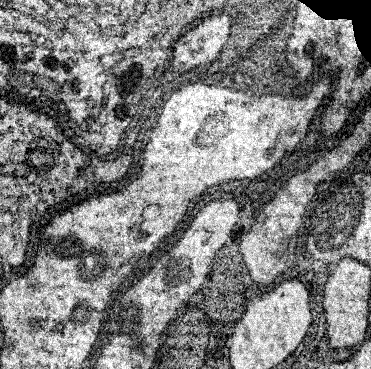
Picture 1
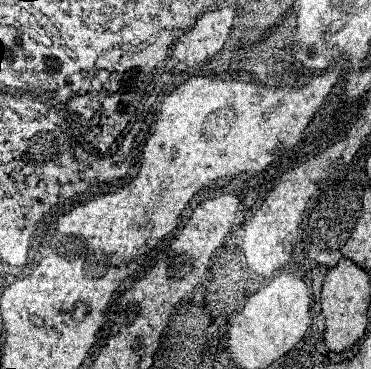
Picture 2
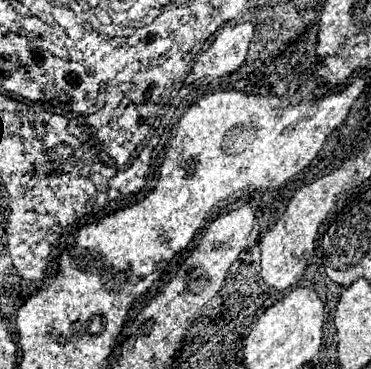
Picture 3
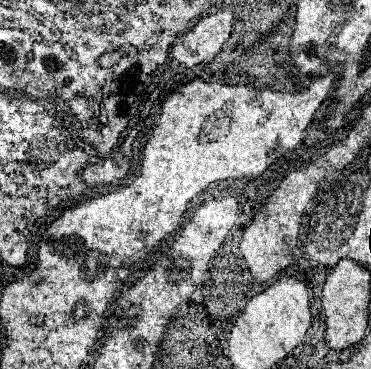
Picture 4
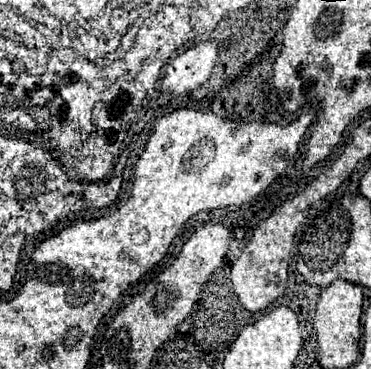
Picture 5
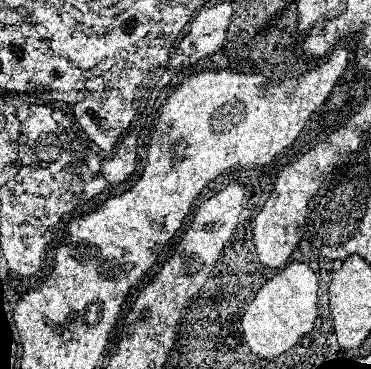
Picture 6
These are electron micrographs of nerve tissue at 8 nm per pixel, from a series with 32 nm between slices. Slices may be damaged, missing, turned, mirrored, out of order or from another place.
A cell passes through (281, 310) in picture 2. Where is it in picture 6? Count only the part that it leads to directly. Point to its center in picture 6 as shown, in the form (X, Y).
(285, 308)

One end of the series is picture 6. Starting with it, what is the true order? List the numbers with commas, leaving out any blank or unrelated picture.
6, 3, 2, 4, 1, 5

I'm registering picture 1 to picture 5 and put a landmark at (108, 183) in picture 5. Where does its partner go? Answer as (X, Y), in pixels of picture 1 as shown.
(119, 159)

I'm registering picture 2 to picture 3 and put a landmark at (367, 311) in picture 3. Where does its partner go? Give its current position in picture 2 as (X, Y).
(352, 292)

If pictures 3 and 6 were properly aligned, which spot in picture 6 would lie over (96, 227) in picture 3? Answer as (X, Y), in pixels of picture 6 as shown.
(87, 218)

